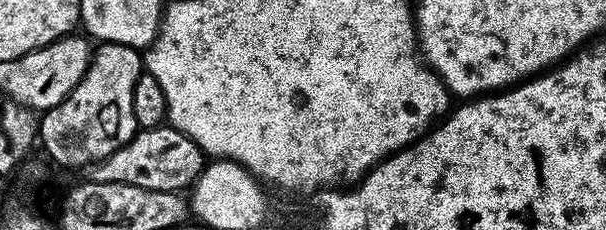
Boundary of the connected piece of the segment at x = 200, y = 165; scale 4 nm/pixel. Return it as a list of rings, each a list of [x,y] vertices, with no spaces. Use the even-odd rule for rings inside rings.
[[[168,125],[138,130],[132,141],[115,149],[111,157],[90,163],[83,175],[90,183],[139,185],[139,189],[184,192],[192,188],[207,166],[207,156],[191,137]]]

